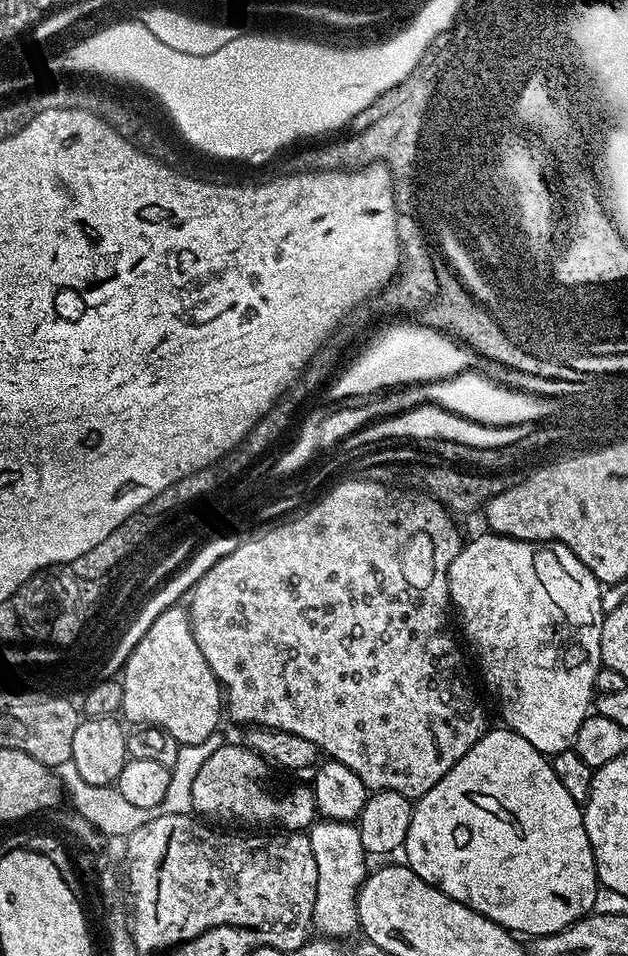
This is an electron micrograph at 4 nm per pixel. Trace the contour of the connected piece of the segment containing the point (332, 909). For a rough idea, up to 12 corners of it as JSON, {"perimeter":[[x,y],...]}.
{"perimeter":[[320,818],[307,829],[318,866],[315,931],[351,937],[370,871],[360,829]]}

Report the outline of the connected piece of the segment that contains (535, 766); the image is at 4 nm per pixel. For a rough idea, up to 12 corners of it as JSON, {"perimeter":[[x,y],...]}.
{"perimeter":[[493,727],[402,856],[514,934],[589,915],[596,859],[544,753]]}

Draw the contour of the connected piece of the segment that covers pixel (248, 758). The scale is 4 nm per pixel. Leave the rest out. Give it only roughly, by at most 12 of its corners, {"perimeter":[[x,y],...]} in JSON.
{"perimeter":[[243,746],[213,747],[192,807],[220,820],[277,820],[307,829],[315,791],[275,800],[266,761]]}

